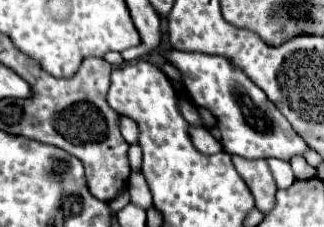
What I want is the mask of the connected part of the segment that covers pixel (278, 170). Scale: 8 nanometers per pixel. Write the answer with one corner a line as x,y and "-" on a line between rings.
269,158
267,164
273,170
273,178
275,178
279,188
287,188
287,186
291,186
295,182
295,176
293,176
293,170
291,170
289,162
277,160
277,158

